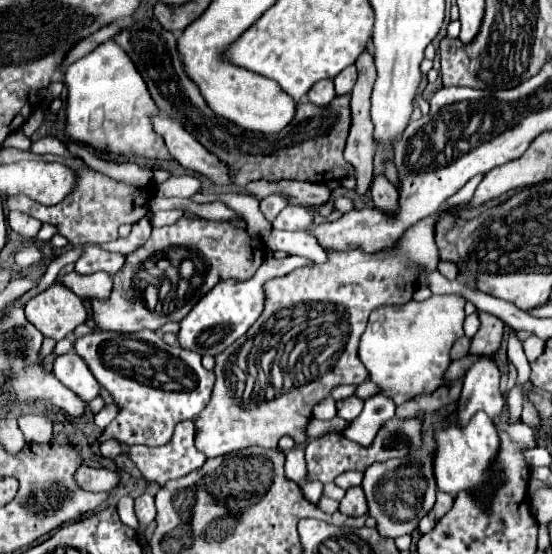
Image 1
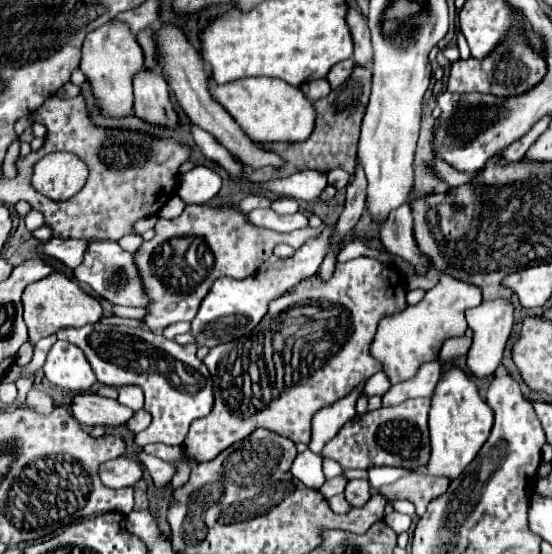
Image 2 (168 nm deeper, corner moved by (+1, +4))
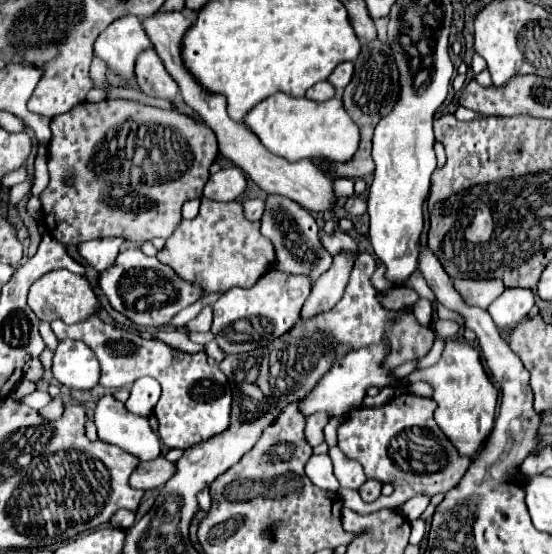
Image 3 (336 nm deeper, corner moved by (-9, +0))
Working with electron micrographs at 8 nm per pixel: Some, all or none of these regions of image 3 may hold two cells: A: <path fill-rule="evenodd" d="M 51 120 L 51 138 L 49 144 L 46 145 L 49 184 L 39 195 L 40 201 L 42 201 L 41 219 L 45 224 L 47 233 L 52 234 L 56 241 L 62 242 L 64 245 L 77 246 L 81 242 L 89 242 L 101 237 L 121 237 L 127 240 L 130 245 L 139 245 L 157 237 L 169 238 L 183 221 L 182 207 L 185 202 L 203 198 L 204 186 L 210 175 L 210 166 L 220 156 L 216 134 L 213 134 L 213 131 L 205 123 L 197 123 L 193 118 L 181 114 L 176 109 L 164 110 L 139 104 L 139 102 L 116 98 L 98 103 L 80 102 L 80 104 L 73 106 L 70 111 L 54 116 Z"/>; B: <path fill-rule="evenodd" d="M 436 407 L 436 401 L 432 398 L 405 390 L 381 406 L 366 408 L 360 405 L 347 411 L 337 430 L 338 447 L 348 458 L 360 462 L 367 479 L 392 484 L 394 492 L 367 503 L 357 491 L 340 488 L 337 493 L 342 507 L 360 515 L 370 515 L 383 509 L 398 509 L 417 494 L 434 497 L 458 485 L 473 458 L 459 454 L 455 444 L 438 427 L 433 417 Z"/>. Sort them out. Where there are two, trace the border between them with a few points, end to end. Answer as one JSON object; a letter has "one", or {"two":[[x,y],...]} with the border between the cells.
{"A":"one","B":"one"}

